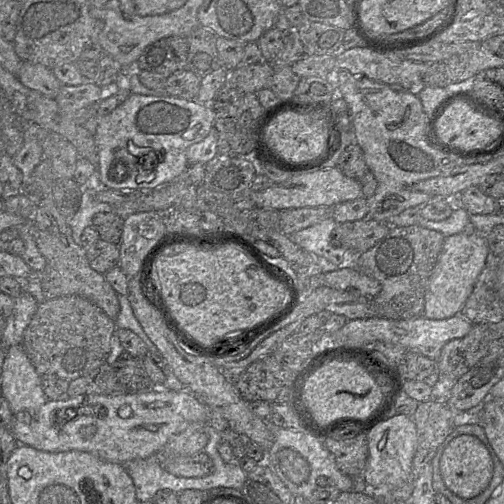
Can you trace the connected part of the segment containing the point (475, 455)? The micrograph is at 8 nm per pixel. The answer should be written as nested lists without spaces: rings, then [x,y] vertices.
[[[462,434],[446,445],[440,461],[439,470],[445,486],[462,499],[471,499],[479,495],[489,484],[493,463],[483,443],[475,436]]]

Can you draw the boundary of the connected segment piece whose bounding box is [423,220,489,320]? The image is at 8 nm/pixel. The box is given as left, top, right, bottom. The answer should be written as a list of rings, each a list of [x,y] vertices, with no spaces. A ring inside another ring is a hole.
[[[470,220],[467,230],[445,237],[442,250],[427,281],[423,316],[442,320],[457,315],[485,268],[488,255],[489,247],[485,236],[472,228]]]

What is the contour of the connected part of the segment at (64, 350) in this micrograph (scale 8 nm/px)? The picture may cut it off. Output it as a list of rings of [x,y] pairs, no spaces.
[[[61,296],[38,304],[21,345],[40,375],[54,374],[72,381],[106,363],[116,329],[115,321],[88,299]]]

